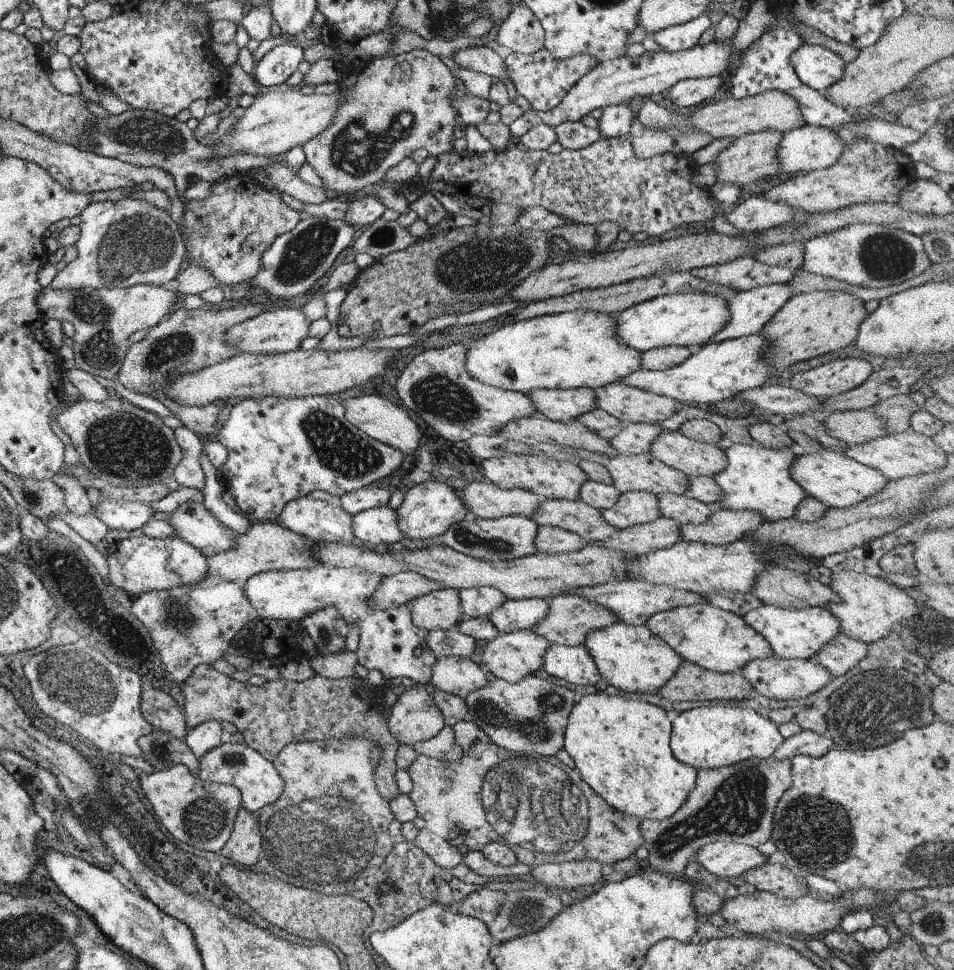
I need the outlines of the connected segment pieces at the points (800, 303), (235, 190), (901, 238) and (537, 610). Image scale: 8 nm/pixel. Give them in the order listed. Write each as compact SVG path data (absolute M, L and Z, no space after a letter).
M840 290L813 291L794 296L761 330L771 344L767 353L767 363L780 373L795 362L846 348L856 340L859 326L868 316L864 304L865 302L856 295Z
M240 173L225 178L222 182L213 182L210 185L210 194L206 200L189 201L188 208L184 209L185 242L188 246L190 265L205 268L219 282L223 284L238 284L248 282L260 270L263 252L281 234L292 230L301 219L298 211L294 211L284 203L276 190L268 191L251 176Z
M856 223L808 240L802 268L864 288L886 288L912 280L931 265L921 236L896 227Z
M548 598L508 599L504 605L492 611L488 618L502 635L522 629L533 629L547 617L550 605Z

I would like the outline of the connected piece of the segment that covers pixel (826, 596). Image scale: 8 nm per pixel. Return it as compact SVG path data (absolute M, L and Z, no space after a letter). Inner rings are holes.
M776 567L759 574L750 592L764 605L785 609L826 607L840 602L838 593L830 585L820 583L809 574Z

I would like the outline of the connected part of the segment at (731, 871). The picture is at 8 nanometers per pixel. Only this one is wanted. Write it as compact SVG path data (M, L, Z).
M716 841L703 846L694 860L721 879L727 879L743 876L748 870L766 863L768 857L761 855L756 847L747 844Z

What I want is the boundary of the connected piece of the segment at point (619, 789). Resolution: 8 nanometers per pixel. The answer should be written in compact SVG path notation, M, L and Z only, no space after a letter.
M589 694L571 708L564 732L563 748L572 757L582 780L595 790L610 806L625 815L661 821L670 818L682 806L696 786L697 770L680 762L671 751L673 726L666 711L642 700L620 695Z

